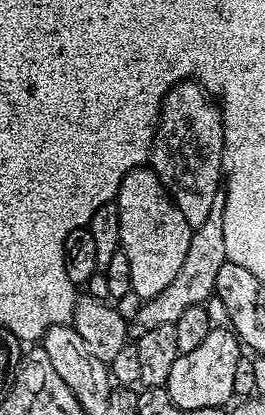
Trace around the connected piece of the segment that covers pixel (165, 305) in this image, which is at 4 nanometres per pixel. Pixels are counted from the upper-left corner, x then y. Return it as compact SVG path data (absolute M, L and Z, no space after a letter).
M219 190L217 196L213 197L212 208L209 209L209 215L205 217L204 224L194 228L191 234L188 256L185 257L181 271L177 273L177 277L173 279L169 287L163 289L157 297L139 305L138 316L131 323L134 330L137 328L137 331L142 333L160 325L175 324L187 309L204 304L214 294L218 270L227 260L224 231L226 200L227 196L224 190Z

